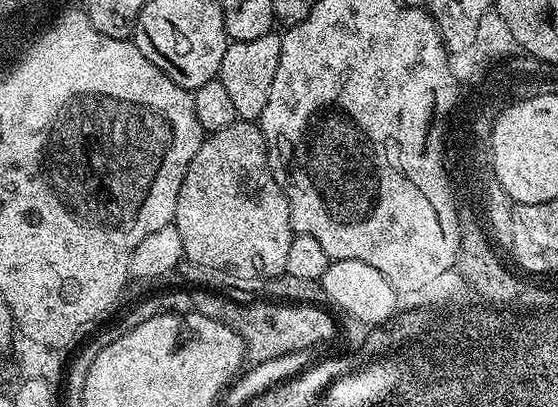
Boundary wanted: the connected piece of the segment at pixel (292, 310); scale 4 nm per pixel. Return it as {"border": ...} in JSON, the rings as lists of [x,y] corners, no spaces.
{"border":[[[275,300],[255,302],[252,306],[238,306],[231,302],[227,306],[226,321],[235,327],[247,344],[250,361],[255,364],[270,364],[281,356],[302,354],[318,342],[327,342],[335,334],[335,322],[319,304],[280,304]]]}

